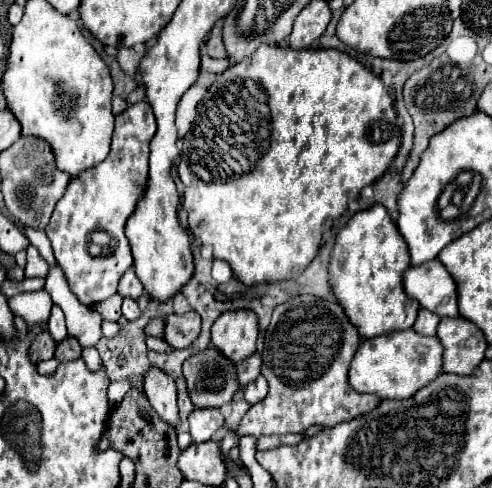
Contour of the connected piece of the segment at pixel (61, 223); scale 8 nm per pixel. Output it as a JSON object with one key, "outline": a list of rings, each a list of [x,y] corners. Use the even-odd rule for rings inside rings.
{"outline":[[[148,102],[132,104],[120,116],[116,116],[112,150],[108,158],[82,172],[78,178],[70,180],[66,194],[56,204],[50,224],[46,226],[56,262],[62,266],[68,278],[68,286],[76,298],[86,306],[94,306],[92,302],[100,302],[112,296],[118,288],[118,280],[132,266],[132,252],[124,236],[124,224],[130,212],[136,208],[138,198],[144,194],[150,154],[148,146],[154,134],[156,120]],[[96,230],[106,232],[112,238],[112,242],[104,246],[104,256],[92,256],[88,252],[90,234]]]}

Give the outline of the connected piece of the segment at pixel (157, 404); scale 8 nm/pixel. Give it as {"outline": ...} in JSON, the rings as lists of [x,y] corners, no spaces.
{"outline":[[[150,366],[144,372],[144,392],[152,404],[152,408],[160,414],[160,418],[172,426],[178,426],[178,406],[176,406],[176,386],[172,376],[162,372],[156,366]]]}

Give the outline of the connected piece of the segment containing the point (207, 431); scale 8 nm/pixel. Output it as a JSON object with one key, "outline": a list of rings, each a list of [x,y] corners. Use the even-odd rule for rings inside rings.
{"outline":[[[194,408],[188,422],[190,422],[192,440],[196,444],[202,444],[202,442],[212,440],[218,434],[218,430],[224,426],[224,416],[216,408],[210,408],[210,410]]]}

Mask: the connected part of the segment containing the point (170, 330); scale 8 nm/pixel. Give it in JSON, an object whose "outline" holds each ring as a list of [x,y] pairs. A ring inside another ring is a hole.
{"outline":[[[196,312],[170,314],[164,320],[164,342],[172,348],[190,346],[200,334],[200,316]]]}

